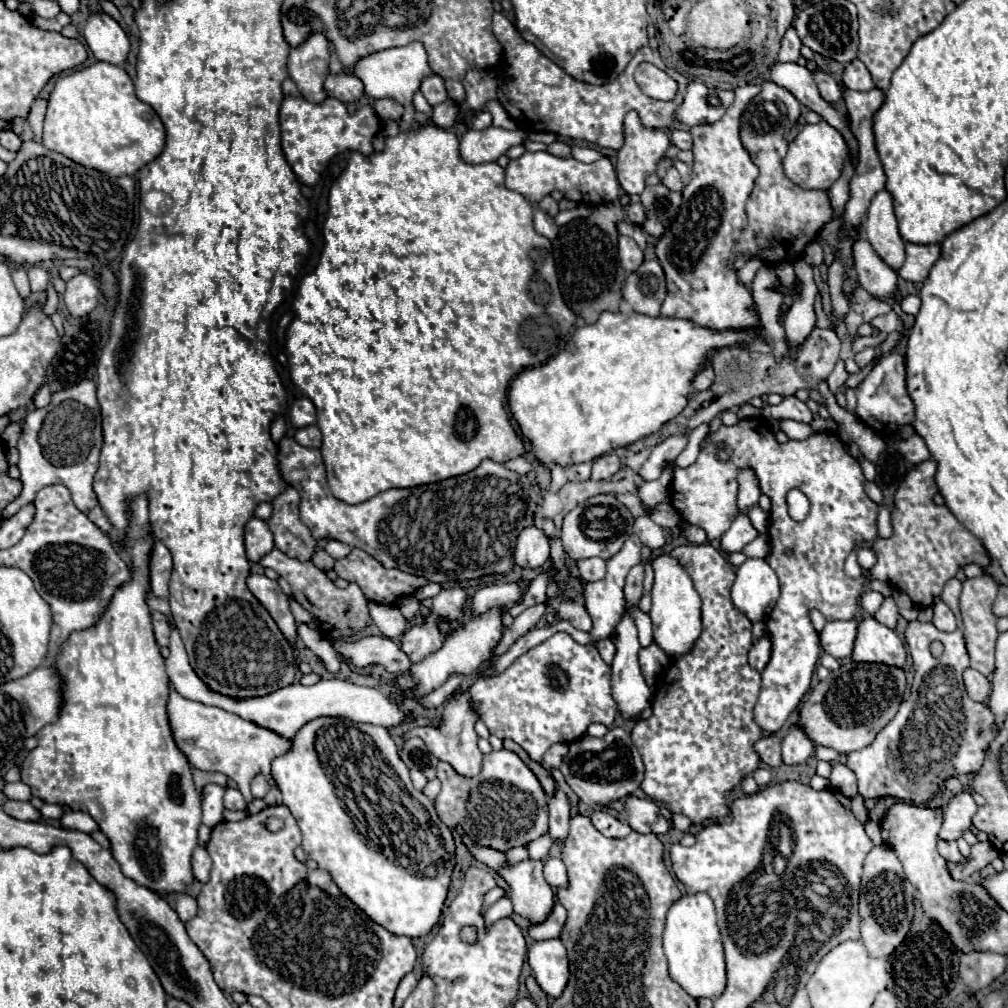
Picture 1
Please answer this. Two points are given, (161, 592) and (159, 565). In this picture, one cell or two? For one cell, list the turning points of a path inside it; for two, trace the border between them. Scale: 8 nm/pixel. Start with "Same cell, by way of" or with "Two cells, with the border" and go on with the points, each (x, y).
Same cell, by way of (157, 579)

